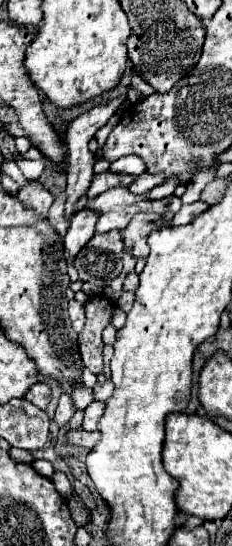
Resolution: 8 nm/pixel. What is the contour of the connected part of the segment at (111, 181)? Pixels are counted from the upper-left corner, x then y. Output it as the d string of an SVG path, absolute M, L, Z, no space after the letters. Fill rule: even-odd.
M112 172L96 174L90 188L88 188L88 198L92 200L98 194L102 194L110 188L116 188L116 186L128 186L132 180L134 180L134 176L128 176L128 174L112 174Z

